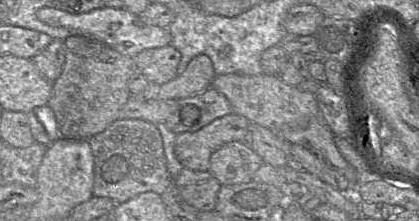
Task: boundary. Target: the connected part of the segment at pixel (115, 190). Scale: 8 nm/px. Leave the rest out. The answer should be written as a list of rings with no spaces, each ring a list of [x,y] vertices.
[[[117,119],[103,132],[88,139],[94,156],[93,196],[108,197],[116,204],[124,203],[142,193],[163,194],[174,179],[170,175],[157,127],[139,119]]]

